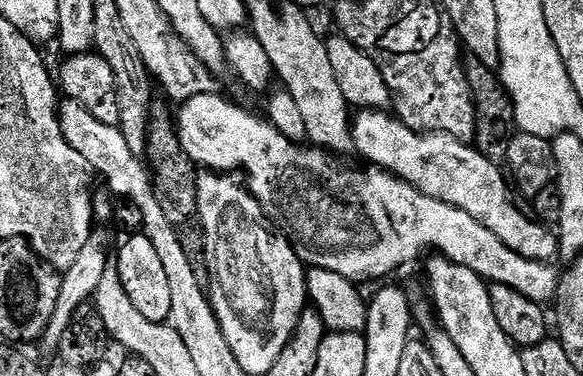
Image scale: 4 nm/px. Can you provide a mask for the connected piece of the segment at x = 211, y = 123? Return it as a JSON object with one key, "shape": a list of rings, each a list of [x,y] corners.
{"shape":[[[220,93],[200,94],[180,103],[175,121],[183,152],[187,152],[198,167],[209,172],[237,172],[233,170],[241,169],[249,177],[249,193],[260,202],[268,221],[276,224],[280,233],[288,238],[293,251],[306,267],[335,272],[354,284],[362,284],[385,278],[392,270],[415,261],[421,250],[433,250],[429,252],[436,252],[455,264],[463,264],[463,268],[471,268],[471,272],[485,279],[486,283],[510,286],[532,302],[548,304],[556,299],[559,274],[552,270],[554,267],[550,263],[536,262],[519,256],[519,252],[511,252],[495,232],[467,216],[467,212],[443,200],[420,194],[411,183],[396,178],[387,170],[356,170],[353,166],[344,166],[341,163],[344,161],[328,150],[304,150],[304,145],[287,140],[287,136],[280,134],[268,120],[256,118],[243,107],[221,97]]]}

